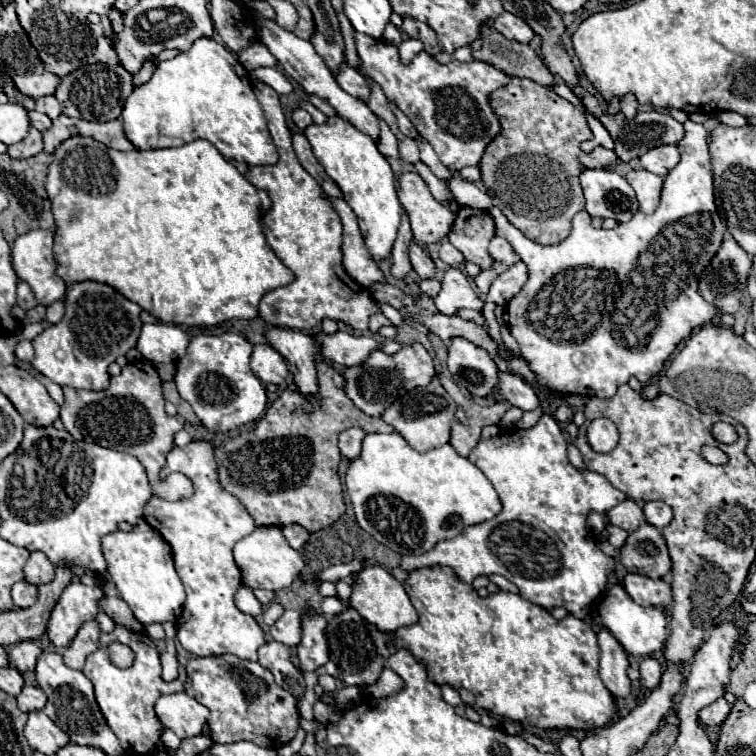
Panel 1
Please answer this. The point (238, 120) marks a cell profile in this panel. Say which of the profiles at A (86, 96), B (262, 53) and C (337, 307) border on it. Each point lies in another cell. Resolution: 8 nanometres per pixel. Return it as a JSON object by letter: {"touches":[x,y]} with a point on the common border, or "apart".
{"A":{"touches":[125,101]},"B":{"touches":[241,63]},"C":{"touches":[267,129]}}

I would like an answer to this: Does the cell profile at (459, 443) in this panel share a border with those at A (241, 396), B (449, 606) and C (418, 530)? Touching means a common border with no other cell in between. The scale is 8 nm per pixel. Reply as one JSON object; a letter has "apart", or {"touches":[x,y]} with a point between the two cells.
{"A":"apart","B":"apart","C":{"touches":[456,451]}}

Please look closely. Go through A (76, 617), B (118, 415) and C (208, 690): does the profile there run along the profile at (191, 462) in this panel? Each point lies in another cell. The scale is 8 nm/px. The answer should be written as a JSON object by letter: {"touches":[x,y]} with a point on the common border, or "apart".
{"A":"apart","B":{"touches":[178,499]},"C":{"touches":[226,653]}}

